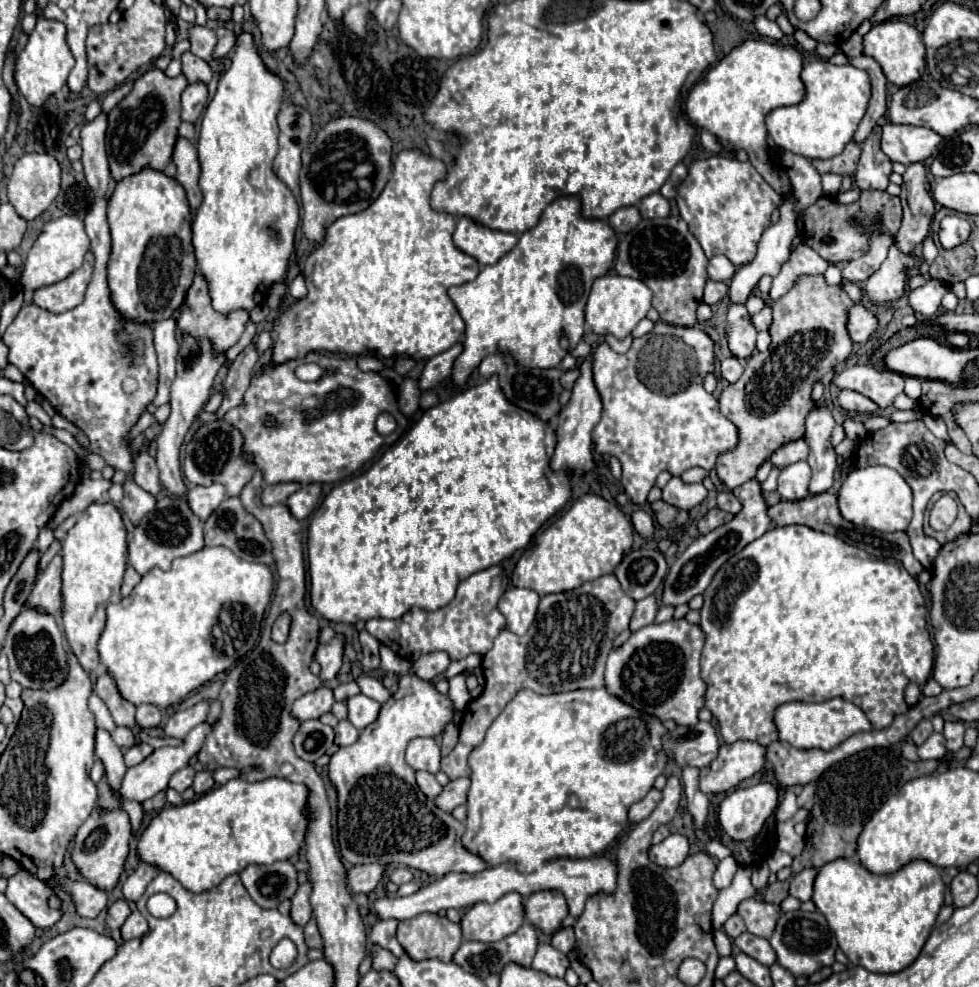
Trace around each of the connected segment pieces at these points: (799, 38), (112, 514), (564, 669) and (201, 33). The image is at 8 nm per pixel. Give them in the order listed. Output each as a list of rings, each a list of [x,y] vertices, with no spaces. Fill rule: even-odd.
[[[796,30],[794,33],[796,43],[805,52],[813,52],[816,49],[818,42],[810,38],[804,31]]]
[[[90,504],[62,542],[62,628],[72,654],[90,674],[98,670],[98,638],[106,622],[106,606],[120,600],[120,584],[128,560],[126,528],[112,504]]]
[[[604,574],[572,592],[548,594],[540,600],[536,622],[524,636],[502,630],[494,646],[482,658],[482,672],[486,686],[480,698],[472,700],[464,712],[460,740],[456,748],[442,758],[442,772],[450,778],[470,776],[468,756],[484,740],[492,720],[516,696],[516,692],[530,688],[538,694],[554,694],[578,688],[604,686],[604,666],[612,650],[614,638],[628,628],[636,602],[620,588],[614,574]]]
[[[192,26],[190,28],[190,52],[196,54],[198,58],[206,60],[206,62],[214,62],[212,58],[212,52],[216,48],[216,36],[210,28],[204,28],[204,26]]]

